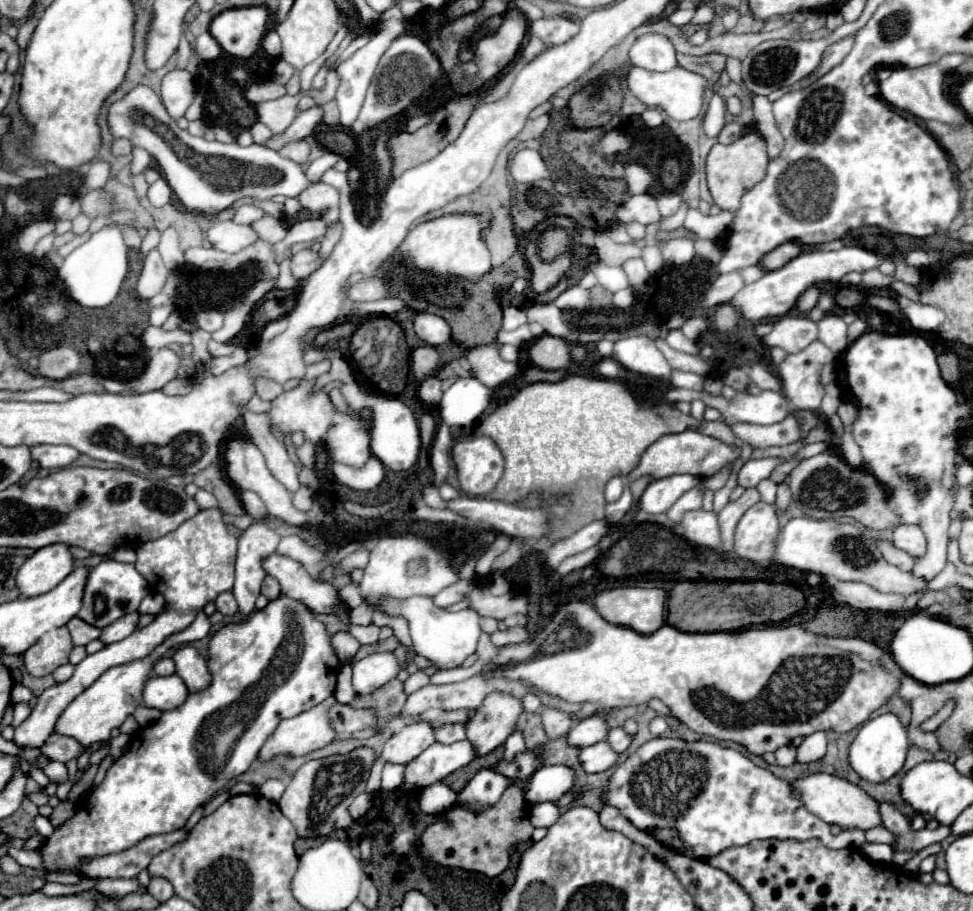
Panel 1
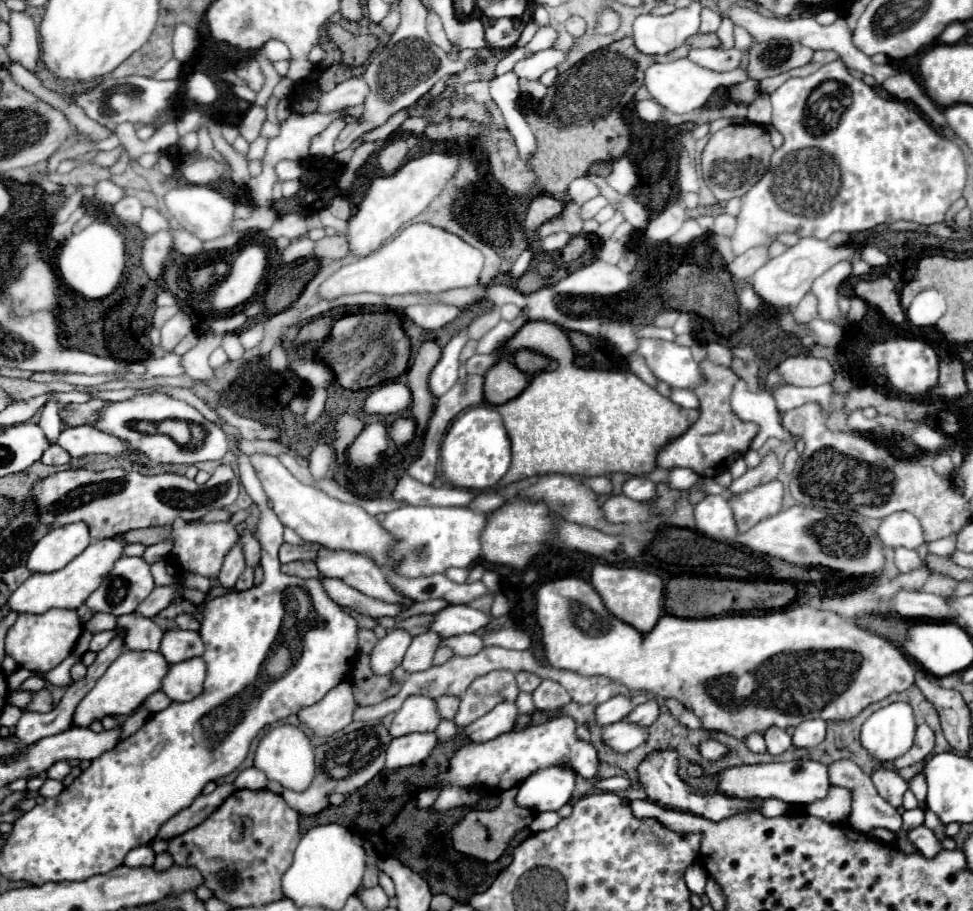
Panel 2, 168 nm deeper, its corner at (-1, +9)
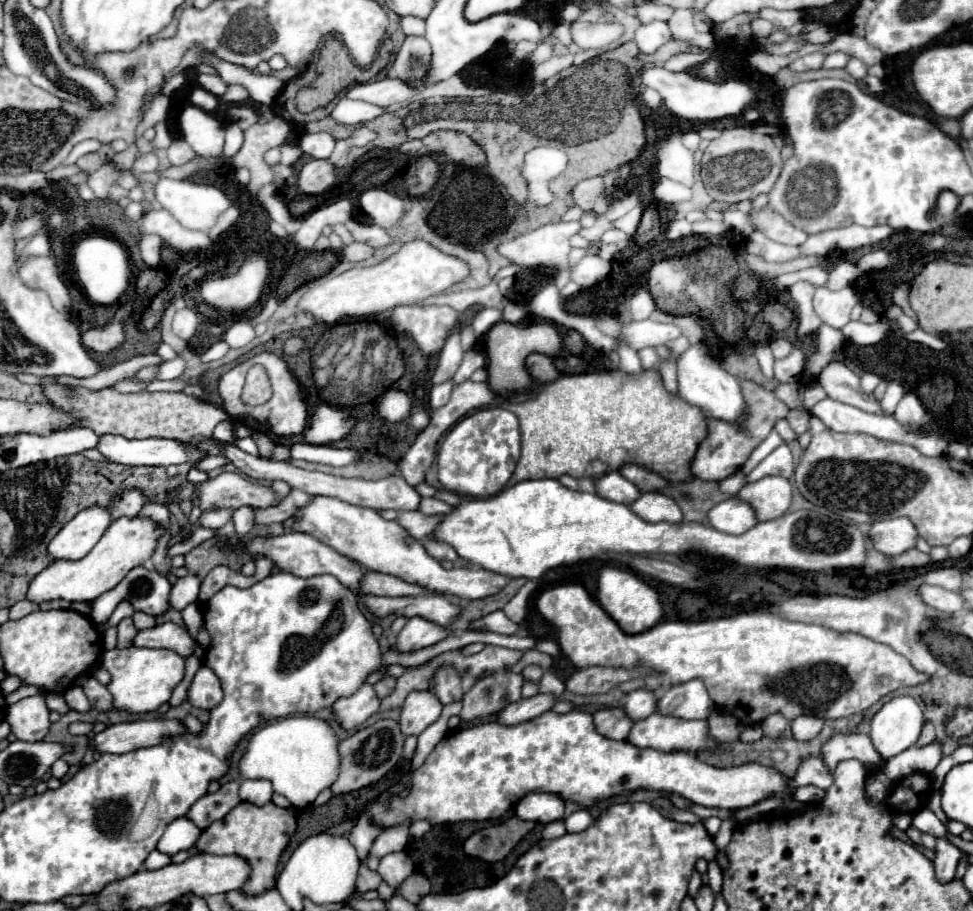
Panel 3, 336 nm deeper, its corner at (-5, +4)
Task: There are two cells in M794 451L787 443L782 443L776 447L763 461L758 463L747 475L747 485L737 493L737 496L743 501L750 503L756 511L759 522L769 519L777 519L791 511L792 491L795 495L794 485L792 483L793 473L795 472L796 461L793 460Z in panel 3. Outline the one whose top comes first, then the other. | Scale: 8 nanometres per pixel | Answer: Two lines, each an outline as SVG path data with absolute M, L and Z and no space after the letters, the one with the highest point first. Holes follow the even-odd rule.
M787 443L776 447L763 461L758 463L747 475L747 483L754 483L768 476L779 476L792 479L795 472L796 461L793 460L794 451Z
M768 476L758 482L747 483L737 496L752 505L761 522L777 519L791 511L792 491L795 495L792 479Z

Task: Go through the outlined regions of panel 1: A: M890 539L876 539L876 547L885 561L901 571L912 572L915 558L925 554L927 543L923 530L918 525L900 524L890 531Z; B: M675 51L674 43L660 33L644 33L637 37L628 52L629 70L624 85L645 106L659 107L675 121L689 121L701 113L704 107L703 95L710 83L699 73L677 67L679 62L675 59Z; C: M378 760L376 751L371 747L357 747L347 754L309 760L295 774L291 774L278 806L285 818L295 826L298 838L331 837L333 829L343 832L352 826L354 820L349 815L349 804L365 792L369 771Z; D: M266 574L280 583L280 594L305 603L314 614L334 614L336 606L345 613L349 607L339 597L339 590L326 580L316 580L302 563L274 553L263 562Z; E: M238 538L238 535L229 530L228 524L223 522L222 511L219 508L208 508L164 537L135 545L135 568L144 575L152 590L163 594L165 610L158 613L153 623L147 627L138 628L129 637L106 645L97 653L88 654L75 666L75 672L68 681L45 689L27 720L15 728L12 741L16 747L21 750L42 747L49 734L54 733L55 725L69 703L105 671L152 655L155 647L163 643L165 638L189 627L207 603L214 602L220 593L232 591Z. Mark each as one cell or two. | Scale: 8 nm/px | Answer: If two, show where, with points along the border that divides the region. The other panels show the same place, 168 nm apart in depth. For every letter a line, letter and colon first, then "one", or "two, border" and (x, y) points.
A: two, border (890, 538), (894, 546), (901, 548), (914, 558)
B: two, border (629, 67), (632, 65), (640, 66), (656, 71), (666, 71), (676, 67)
C: one
D: one
E: one

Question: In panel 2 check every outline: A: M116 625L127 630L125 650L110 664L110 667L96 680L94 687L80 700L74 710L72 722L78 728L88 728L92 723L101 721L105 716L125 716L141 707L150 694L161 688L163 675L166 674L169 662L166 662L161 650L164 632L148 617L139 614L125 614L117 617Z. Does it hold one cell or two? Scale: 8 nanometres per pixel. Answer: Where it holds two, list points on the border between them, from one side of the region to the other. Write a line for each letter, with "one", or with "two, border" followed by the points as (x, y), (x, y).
A: two, border (125, 649), (142, 650), (158, 652)

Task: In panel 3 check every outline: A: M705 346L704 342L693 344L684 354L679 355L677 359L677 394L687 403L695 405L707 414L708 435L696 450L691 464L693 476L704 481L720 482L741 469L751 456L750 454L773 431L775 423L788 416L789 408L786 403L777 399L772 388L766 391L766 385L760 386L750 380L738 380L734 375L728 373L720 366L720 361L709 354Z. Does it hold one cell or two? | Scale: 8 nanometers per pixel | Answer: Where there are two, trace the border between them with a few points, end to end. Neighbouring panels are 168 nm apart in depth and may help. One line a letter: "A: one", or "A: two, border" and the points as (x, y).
A: two, border (741, 380), (740, 388), (748, 414), (735, 424), (707, 416)

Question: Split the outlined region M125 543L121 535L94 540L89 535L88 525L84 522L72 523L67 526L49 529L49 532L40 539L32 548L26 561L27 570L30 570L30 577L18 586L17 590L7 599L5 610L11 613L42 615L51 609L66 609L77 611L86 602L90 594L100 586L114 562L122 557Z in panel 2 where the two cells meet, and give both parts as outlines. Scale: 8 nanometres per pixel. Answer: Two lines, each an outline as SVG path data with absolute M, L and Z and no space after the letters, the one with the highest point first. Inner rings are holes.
M84 522L49 529L32 548L26 561L30 573L51 574L76 558L89 546L93 538Z
M121 535L100 540L93 539L89 546L76 558L71 559L71 562L62 567L62 570L51 572L51 574L31 573L30 577L7 599L5 610L17 615L42 615L51 609L77 611L90 594L100 586L114 562L122 557L124 546Z

